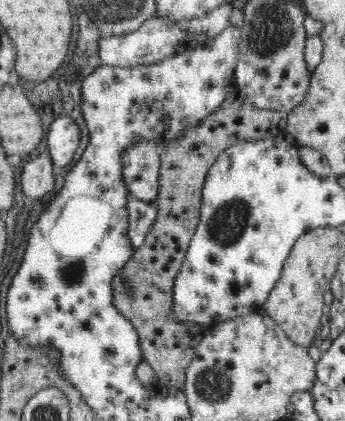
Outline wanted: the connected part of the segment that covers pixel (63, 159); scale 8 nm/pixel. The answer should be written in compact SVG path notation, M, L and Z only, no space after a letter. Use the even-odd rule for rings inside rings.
M58 117L48 127L45 139L52 165L59 171L74 161L74 155L80 147L82 131L72 117Z

